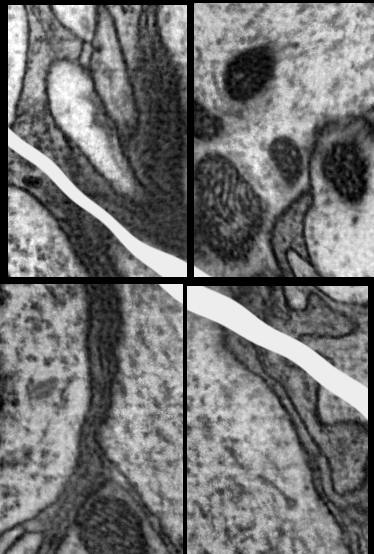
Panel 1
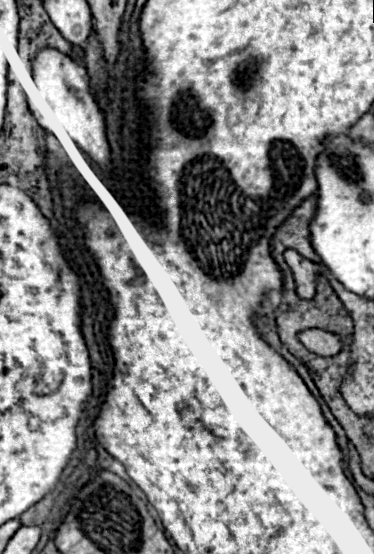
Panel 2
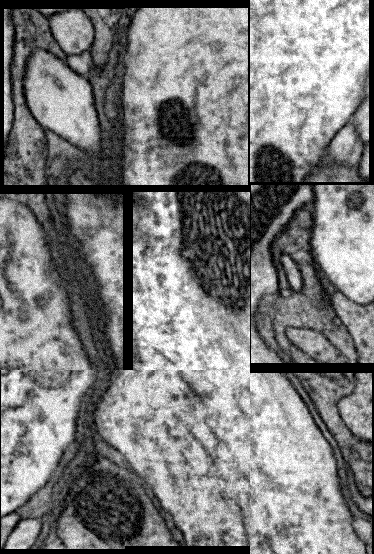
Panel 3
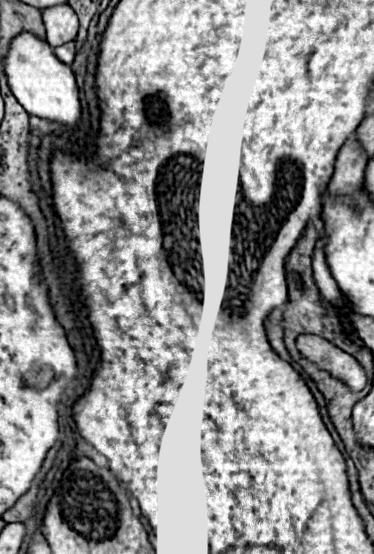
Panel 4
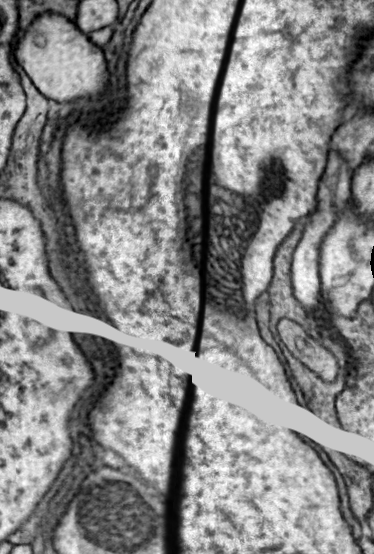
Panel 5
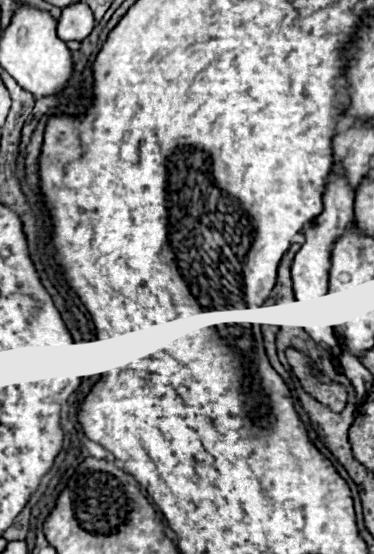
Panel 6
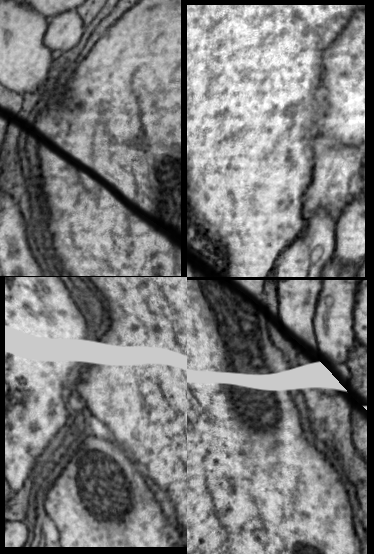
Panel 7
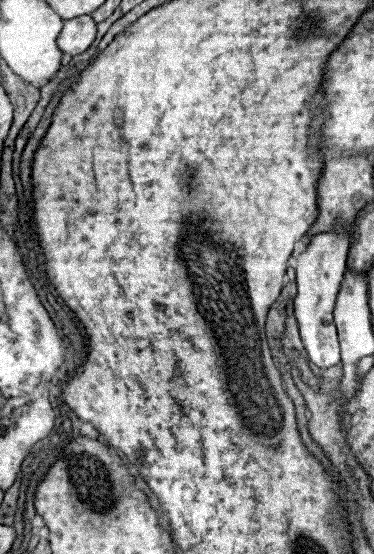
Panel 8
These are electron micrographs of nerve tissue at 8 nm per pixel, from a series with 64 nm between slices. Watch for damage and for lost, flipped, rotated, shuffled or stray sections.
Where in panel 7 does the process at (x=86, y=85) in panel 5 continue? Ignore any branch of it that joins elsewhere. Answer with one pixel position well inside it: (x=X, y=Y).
(x=12, y=49)

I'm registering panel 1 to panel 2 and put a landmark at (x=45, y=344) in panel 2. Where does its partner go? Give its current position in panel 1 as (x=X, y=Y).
(x=44, y=350)

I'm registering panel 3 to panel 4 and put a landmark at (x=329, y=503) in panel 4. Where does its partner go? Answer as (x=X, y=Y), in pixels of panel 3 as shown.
(x=324, y=506)

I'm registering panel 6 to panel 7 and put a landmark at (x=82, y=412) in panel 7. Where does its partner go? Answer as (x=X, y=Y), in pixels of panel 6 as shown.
(x=75, y=432)

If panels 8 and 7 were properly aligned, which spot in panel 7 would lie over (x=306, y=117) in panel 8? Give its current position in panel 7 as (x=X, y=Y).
(x=292, y=119)

